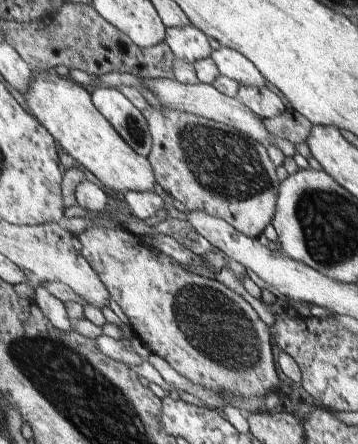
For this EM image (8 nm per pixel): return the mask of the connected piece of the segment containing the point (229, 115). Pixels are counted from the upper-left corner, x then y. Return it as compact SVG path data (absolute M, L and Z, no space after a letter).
M143 78L143 85L155 95L165 108L187 112L188 114L233 126L265 146L276 145L286 157L293 157L296 154L295 145L281 138L273 138L270 132L265 129L263 119L253 113L238 97L229 97L211 84L202 84L201 82L198 84L184 84L173 78Z

